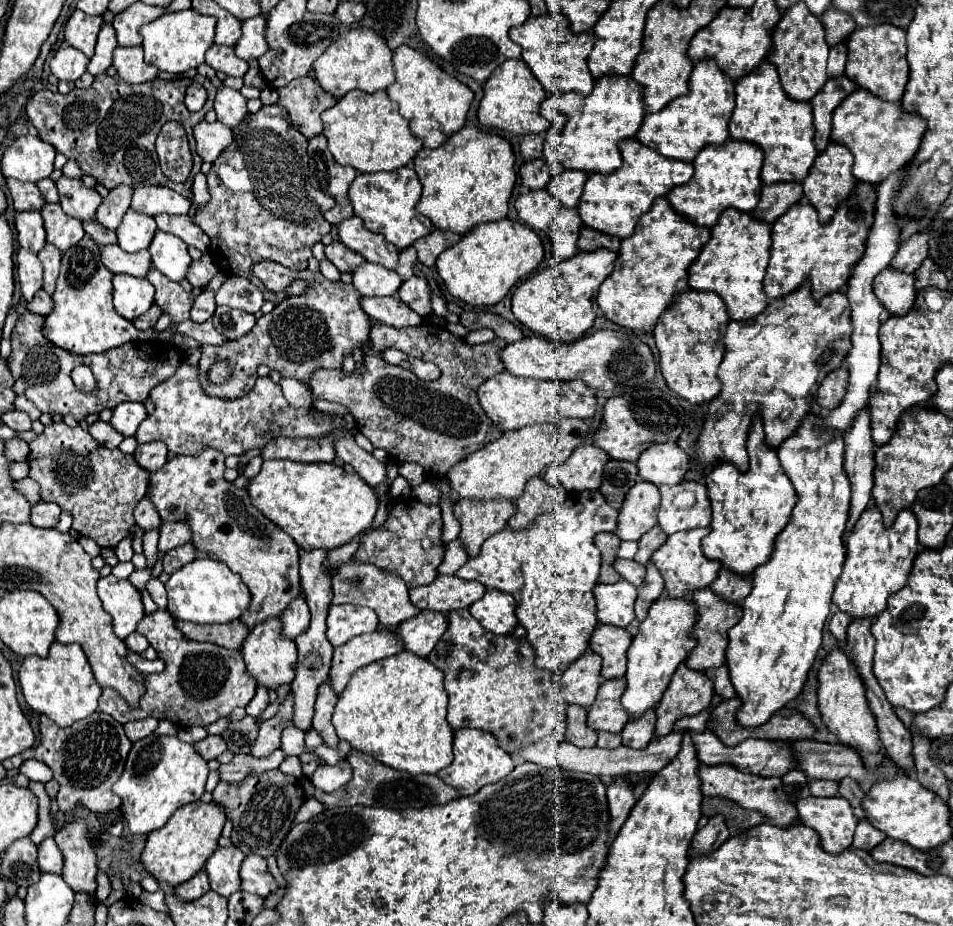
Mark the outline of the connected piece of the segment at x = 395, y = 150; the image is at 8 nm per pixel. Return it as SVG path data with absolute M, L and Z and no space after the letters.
M350 91L334 107L322 113L322 121L328 149L336 163L352 165L360 173L394 171L404 167L422 149L420 139L412 135L408 121L398 113L396 103L390 101L386 91Z

